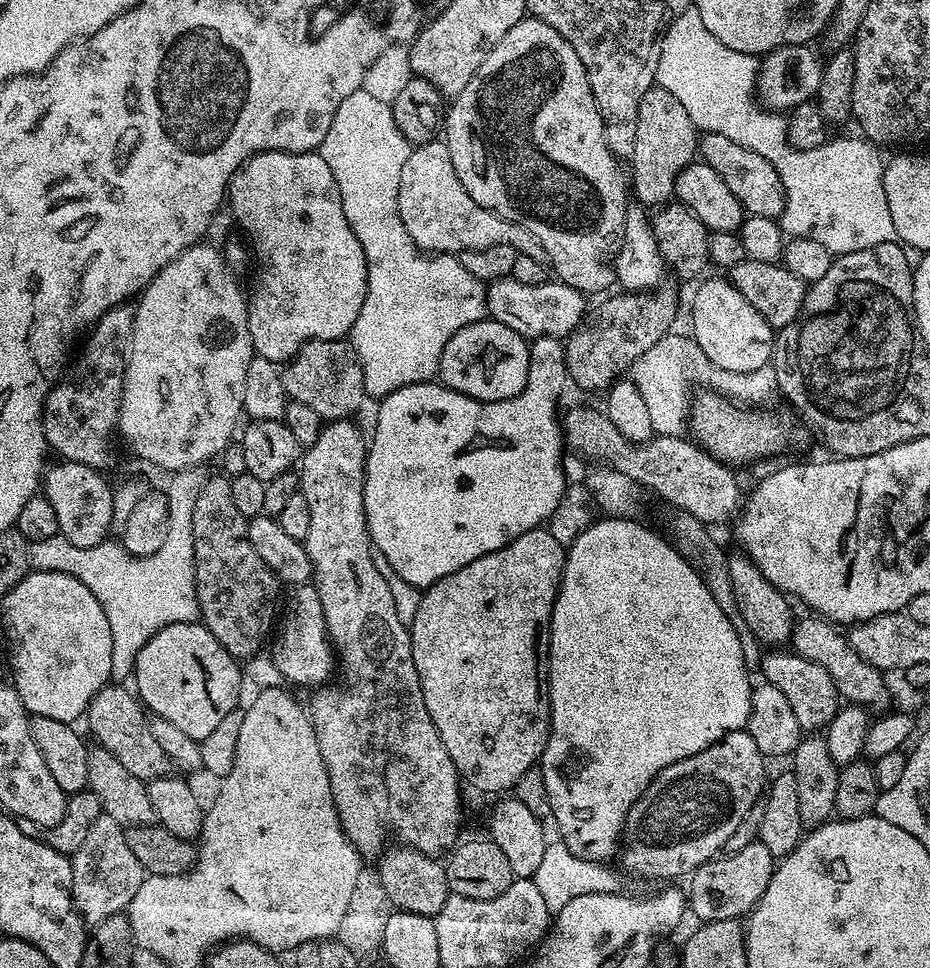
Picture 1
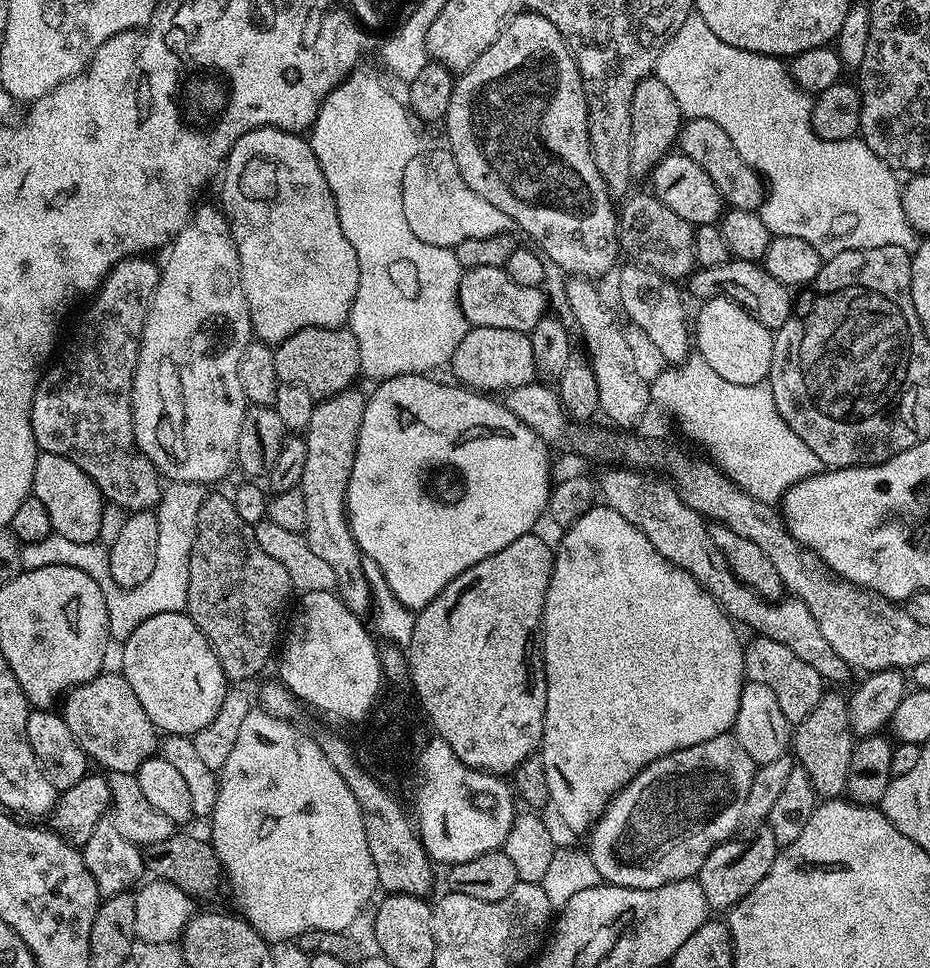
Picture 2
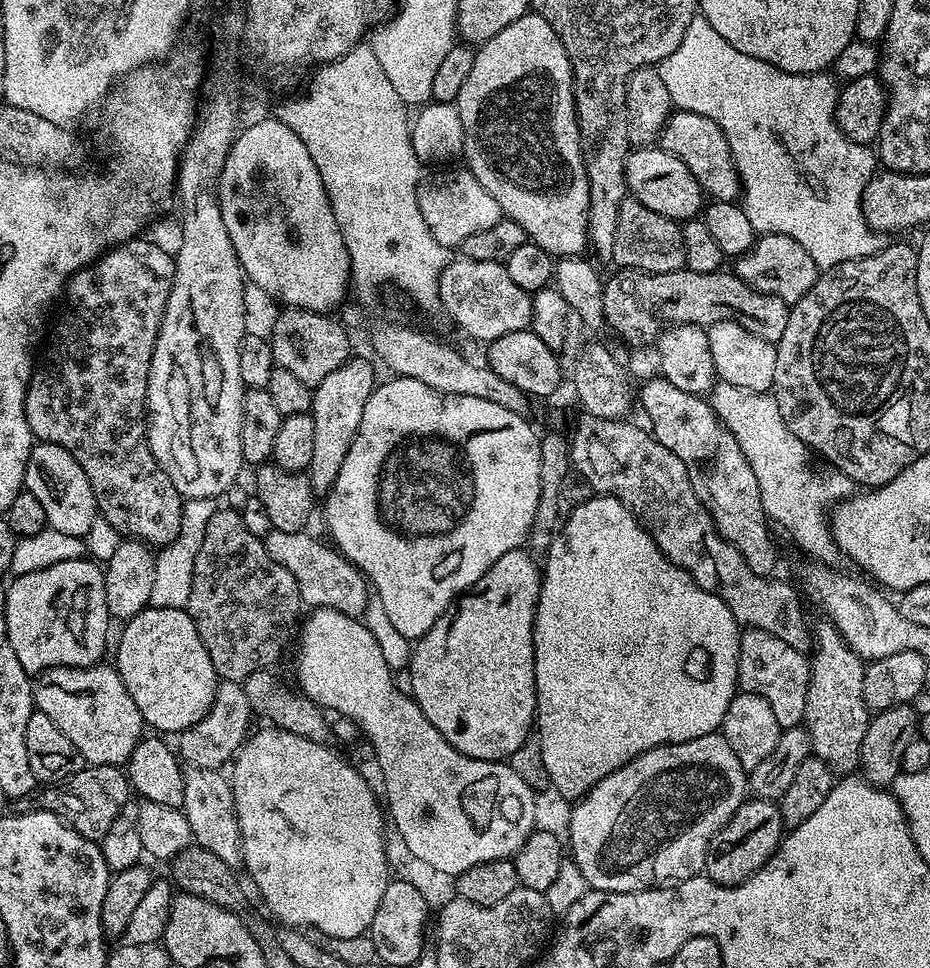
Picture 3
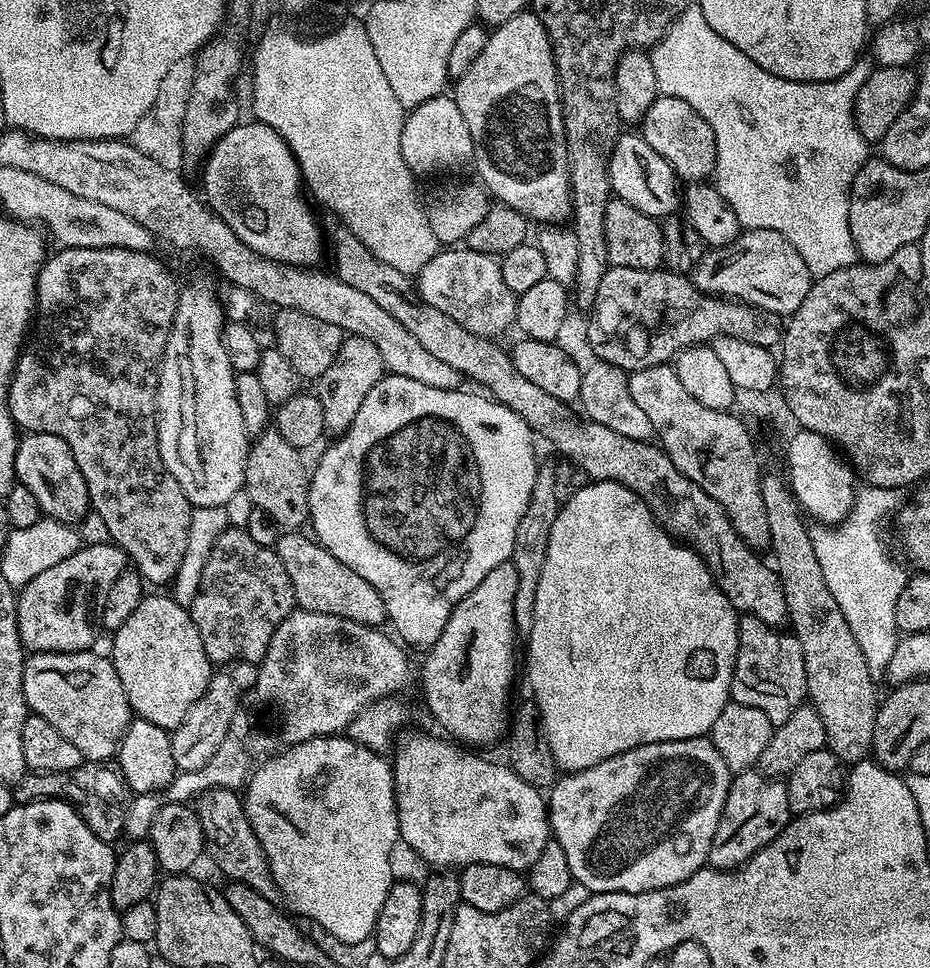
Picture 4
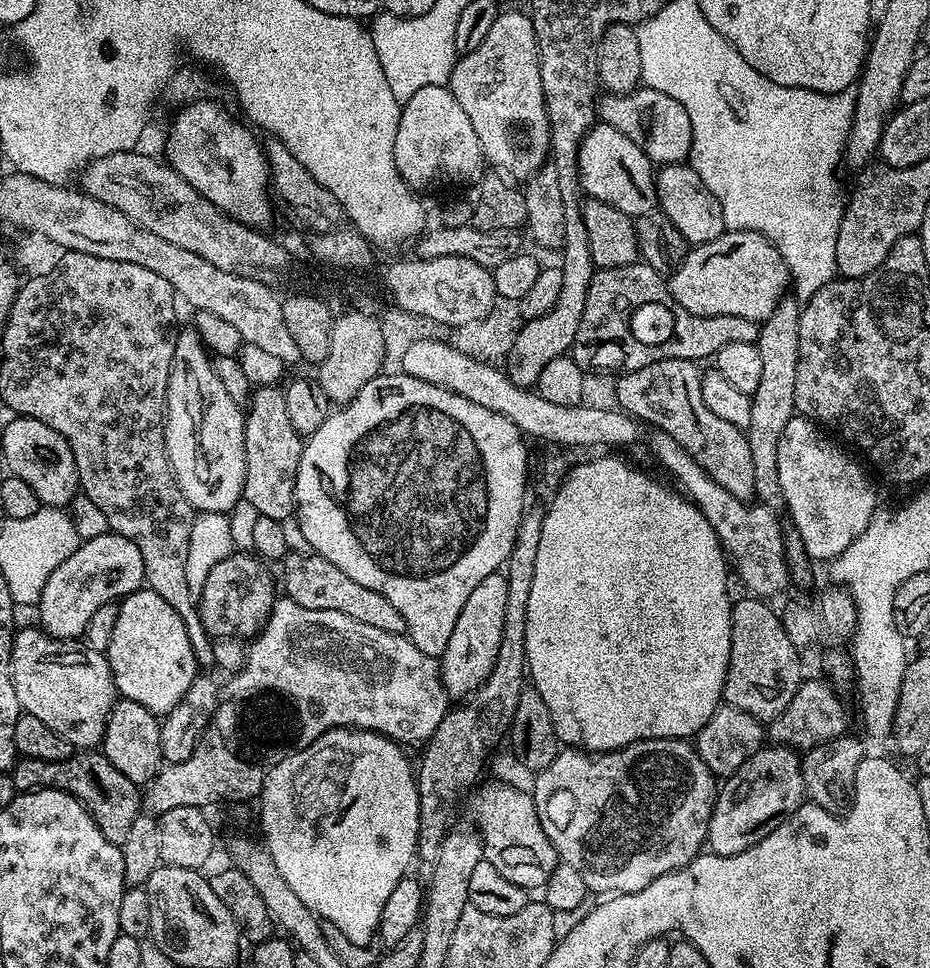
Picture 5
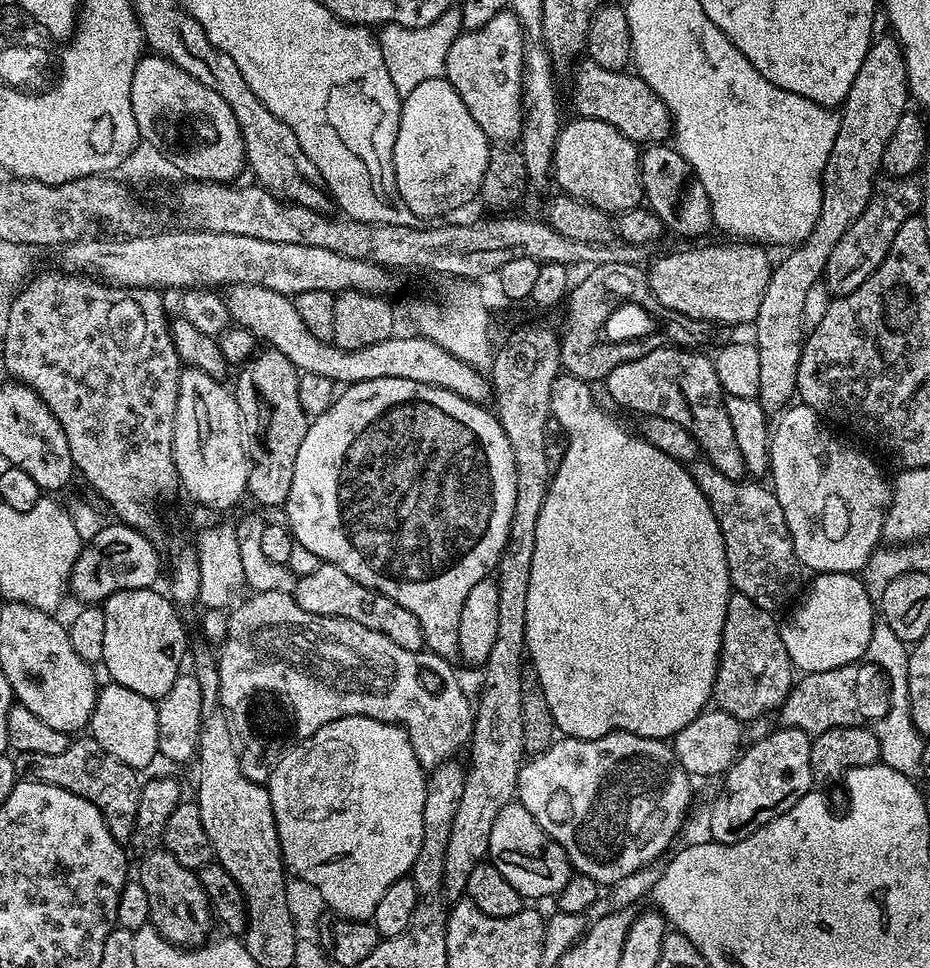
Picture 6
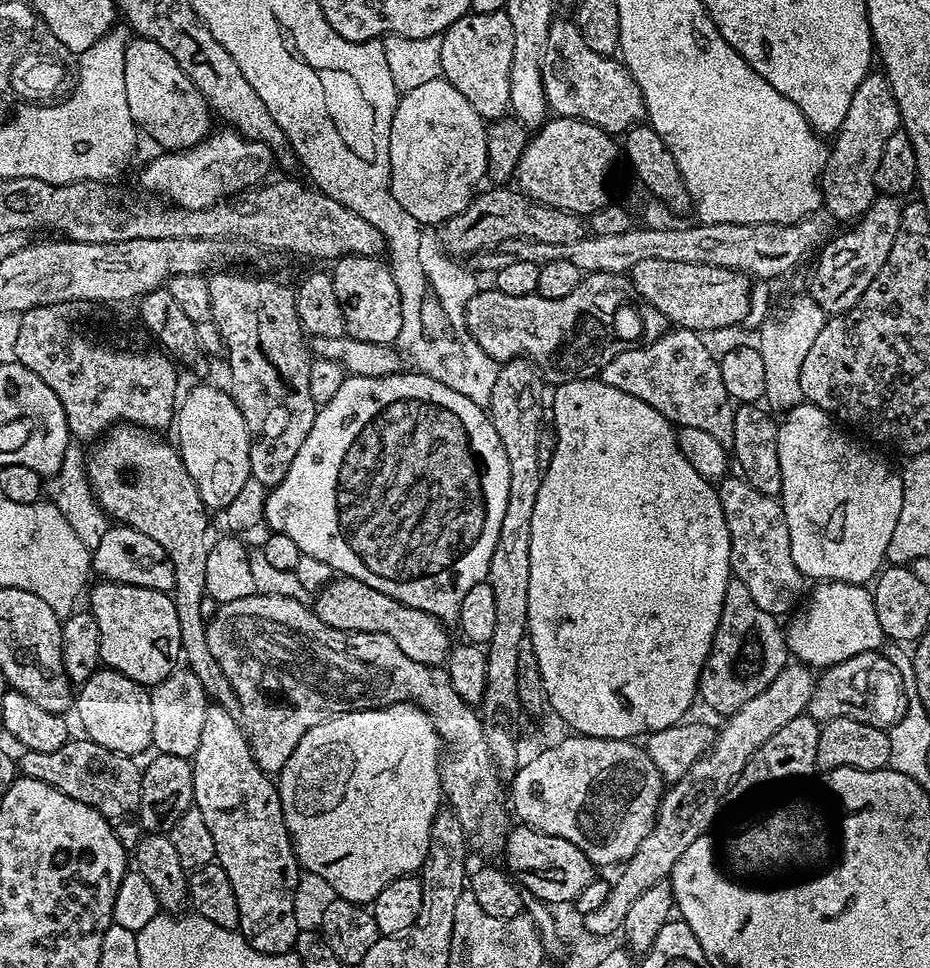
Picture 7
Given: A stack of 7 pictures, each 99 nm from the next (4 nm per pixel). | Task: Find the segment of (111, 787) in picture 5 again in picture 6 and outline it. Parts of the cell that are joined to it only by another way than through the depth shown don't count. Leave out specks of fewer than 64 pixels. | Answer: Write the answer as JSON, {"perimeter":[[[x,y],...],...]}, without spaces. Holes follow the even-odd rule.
{"perimeter":[[[84,734],[73,739],[66,746],[66,750],[62,750],[62,754],[17,752],[12,756],[12,765],[20,780],[58,786],[62,790],[70,790],[70,794],[78,794],[78,798],[86,798],[86,802],[98,806],[110,834],[121,846],[131,841],[134,822],[138,818],[141,773],[126,766],[126,762],[118,762],[114,754],[106,754],[106,750],[102,750],[102,746],[98,746],[98,742],[92,739],[91,735]]]}

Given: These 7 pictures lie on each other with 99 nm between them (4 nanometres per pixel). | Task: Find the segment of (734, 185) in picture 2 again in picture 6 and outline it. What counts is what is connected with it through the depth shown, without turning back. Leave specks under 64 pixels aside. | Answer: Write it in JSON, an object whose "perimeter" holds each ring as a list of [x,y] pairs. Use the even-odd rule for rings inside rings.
{"perimeter":[[[584,62],[572,80],[575,115],[594,118],[598,122],[610,122],[614,130],[630,138],[637,146],[665,143],[674,132],[671,110],[666,102],[662,102],[662,98],[658,98],[658,94],[654,94],[654,90],[650,90],[650,86],[646,86],[639,74],[628,74],[624,70],[611,72],[597,64]]]}

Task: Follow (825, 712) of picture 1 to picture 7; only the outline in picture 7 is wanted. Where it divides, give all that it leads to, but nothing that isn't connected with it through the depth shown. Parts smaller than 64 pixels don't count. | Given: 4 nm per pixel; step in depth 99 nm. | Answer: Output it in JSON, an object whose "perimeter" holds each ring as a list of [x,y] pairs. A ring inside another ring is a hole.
{"perimeter":[[[731,579],[726,586],[726,598],[722,602],[722,618],[718,622],[718,630],[712,639],[712,649],[708,655],[708,661],[704,663],[704,669],[700,675],[700,686],[698,696],[701,701],[705,700],[716,712],[721,712],[721,717],[727,718],[732,713],[746,706],[754,694],[762,694],[774,678],[783,668],[790,663],[790,653],[785,640],[785,629],[777,617],[762,610],[754,602],[754,597],[747,590],[746,585],[738,579]]]}

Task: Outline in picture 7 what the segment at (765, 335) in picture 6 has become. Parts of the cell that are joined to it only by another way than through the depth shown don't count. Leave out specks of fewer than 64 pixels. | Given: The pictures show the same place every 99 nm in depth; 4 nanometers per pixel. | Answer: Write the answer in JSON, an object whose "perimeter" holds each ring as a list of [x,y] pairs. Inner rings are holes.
{"perimeter":[[[869,71],[868,76],[862,78],[862,86],[854,90],[850,110],[846,110],[842,126],[834,133],[833,144],[828,148],[828,161],[824,163],[824,172],[820,175],[822,208],[833,221],[855,222],[866,214],[866,210],[870,210],[878,195],[876,175],[878,162],[882,162],[882,150],[886,150],[890,134],[901,131],[901,128],[898,102],[890,82],[883,71]]]}

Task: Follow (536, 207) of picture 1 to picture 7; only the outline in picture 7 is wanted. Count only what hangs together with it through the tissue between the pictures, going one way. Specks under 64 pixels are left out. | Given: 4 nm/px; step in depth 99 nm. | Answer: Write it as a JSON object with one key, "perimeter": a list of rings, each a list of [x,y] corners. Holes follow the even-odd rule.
{"perimeter":[[[469,11],[468,15],[458,18],[458,22],[454,22],[440,36],[442,42],[442,66],[440,67],[443,79],[450,82],[450,86],[454,86],[454,90],[458,90],[458,94],[462,94],[462,98],[466,98],[466,102],[470,102],[470,106],[474,106],[474,110],[480,116],[483,116],[485,121],[491,122],[499,120],[500,117],[509,115],[510,109],[510,58],[514,58],[514,26],[510,26],[510,18],[507,11],[499,12],[474,12]]]}

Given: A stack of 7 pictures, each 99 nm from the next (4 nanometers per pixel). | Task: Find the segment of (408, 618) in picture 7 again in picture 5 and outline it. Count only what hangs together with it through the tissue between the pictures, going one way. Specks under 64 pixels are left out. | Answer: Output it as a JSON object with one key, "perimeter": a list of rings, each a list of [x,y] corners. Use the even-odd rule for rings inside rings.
{"perimeter":[[[292,550],[282,561],[282,567],[284,567],[283,595],[287,599],[298,602],[298,606],[306,606],[306,610],[338,610],[358,622],[366,622],[366,626],[375,626],[378,630],[386,630],[390,634],[401,634],[405,631],[402,614],[398,614],[398,610],[394,610],[392,603],[386,602],[386,598],[378,594],[378,590],[369,590],[368,587],[354,582],[354,578],[342,574],[342,570],[334,566],[334,562],[326,562],[326,558],[315,554],[307,555],[303,556],[302,553]]]}

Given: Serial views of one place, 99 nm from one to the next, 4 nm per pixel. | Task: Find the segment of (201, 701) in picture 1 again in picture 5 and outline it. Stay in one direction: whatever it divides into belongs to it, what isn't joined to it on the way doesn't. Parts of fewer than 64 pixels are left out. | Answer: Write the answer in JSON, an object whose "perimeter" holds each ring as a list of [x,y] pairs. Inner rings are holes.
{"perimeter":[[[147,586],[123,597],[116,613],[118,620],[114,622],[114,634],[110,634],[106,655],[117,693],[123,699],[138,702],[138,706],[146,706],[146,710],[150,710],[156,717],[163,718],[170,710],[174,710],[174,706],[178,706],[178,702],[182,700],[186,690],[190,690],[198,675],[198,665],[190,646],[190,638],[186,634],[186,626],[174,606],[158,598],[158,594],[154,594]]]}

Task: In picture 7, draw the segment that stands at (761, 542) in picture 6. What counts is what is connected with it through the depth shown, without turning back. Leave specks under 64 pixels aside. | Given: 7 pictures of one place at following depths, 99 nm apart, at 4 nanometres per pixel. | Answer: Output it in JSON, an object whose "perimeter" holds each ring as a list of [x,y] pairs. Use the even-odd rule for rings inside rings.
{"perimeter":[[[740,476],[725,477],[717,485],[717,492],[730,532],[730,562],[735,579],[746,585],[754,602],[765,612],[777,618],[791,613],[803,597],[806,578],[794,565],[784,508],[775,497],[762,495]]]}

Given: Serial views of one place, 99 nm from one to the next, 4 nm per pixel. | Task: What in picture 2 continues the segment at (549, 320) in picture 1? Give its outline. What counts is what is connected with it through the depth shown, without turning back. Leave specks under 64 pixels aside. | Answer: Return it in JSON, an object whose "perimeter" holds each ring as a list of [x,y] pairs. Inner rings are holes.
{"perimeter":[[[482,266],[467,269],[461,275],[460,305],[471,327],[501,328],[531,334],[546,314],[546,293],[543,287],[518,286],[518,282],[514,282],[514,278],[510,278],[503,268]]]}

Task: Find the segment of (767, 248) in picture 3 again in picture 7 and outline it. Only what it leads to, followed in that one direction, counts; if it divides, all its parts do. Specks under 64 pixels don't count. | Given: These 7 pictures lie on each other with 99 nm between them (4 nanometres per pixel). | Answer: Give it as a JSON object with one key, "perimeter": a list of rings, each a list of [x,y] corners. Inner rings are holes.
{"perimeter":[[[645,258],[643,262],[638,262],[638,266],[632,268],[630,279],[637,294],[646,302],[650,302],[652,312],[661,312],[669,320],[669,325],[677,328],[689,328],[691,332],[709,334],[708,332],[716,332],[719,328],[743,325],[747,321],[752,284],[749,277],[737,272],[735,268],[719,268],[694,262],[662,262],[662,258]]]}

